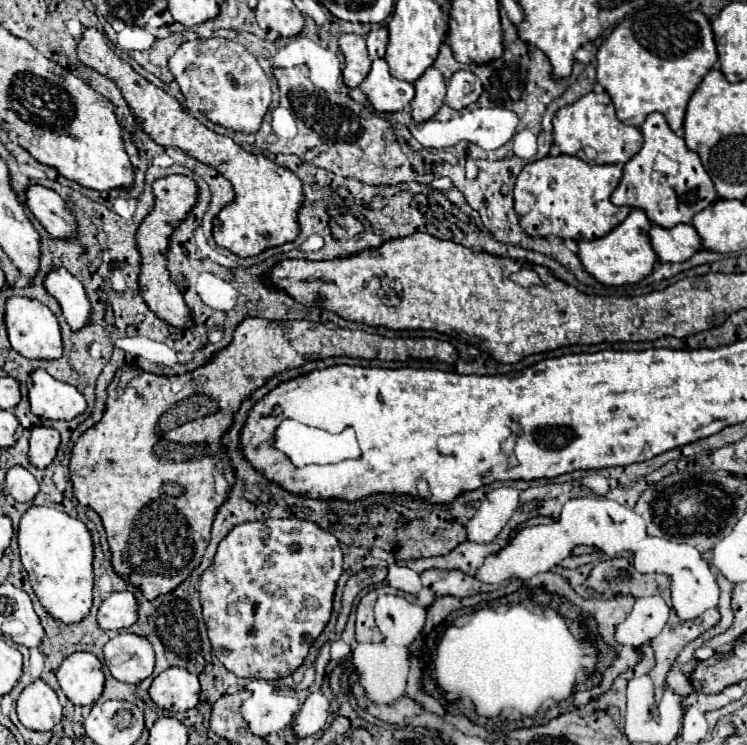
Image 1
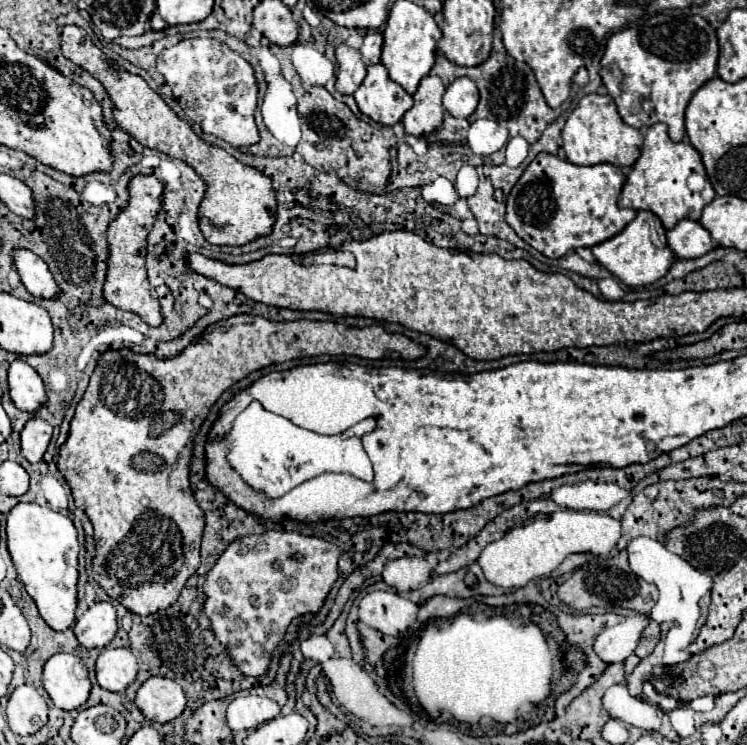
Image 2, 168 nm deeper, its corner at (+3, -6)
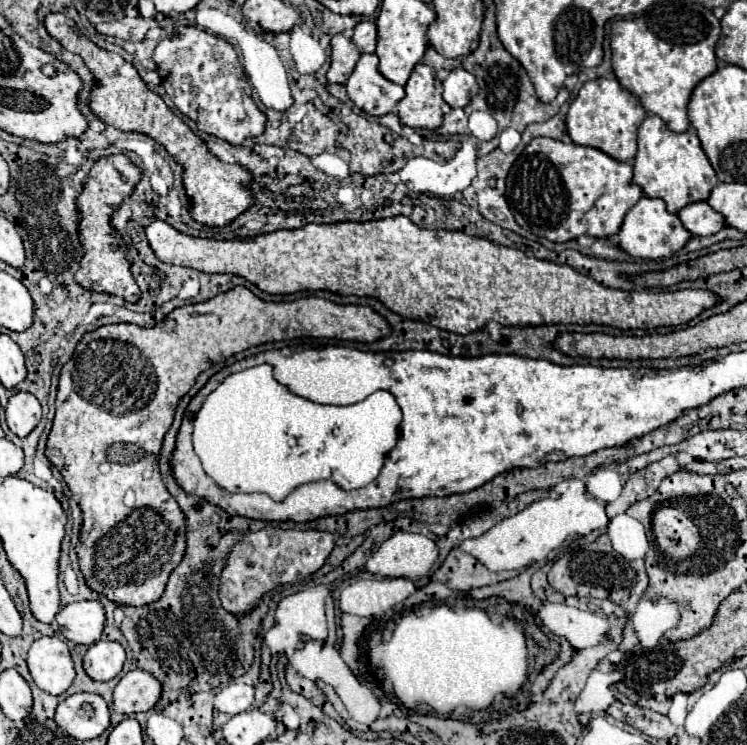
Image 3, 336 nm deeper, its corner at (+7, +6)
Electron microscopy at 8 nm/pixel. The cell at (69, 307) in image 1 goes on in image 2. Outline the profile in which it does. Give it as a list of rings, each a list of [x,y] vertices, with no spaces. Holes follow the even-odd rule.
[[[14,248],[12,250],[12,264],[14,264],[22,284],[26,286],[26,290],[32,296],[54,298],[60,294],[60,288],[54,282],[46,262],[42,258],[38,258],[34,252],[24,250],[24,248]]]

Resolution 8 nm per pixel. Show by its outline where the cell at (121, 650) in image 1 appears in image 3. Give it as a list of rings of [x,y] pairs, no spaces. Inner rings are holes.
[[[94,642],[84,654],[84,670],[92,680],[112,680],[122,672],[126,650],[118,642]]]

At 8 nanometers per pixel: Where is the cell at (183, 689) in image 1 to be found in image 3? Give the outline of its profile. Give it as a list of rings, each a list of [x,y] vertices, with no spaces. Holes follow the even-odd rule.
[[[130,670],[114,690],[114,706],[120,714],[132,716],[152,710],[162,698],[162,684],[146,670]]]

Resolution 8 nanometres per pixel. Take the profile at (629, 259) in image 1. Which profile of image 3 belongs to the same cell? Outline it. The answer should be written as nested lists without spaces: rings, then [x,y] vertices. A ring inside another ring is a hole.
[[[642,196],[626,214],[618,236],[618,248],[626,254],[630,254],[632,258],[650,258],[650,260],[660,260],[660,258],[670,258],[672,254],[676,254],[688,240],[690,240],[690,232],[686,232],[686,228],[682,228],[682,222],[678,220],[676,214],[670,214],[666,210],[664,200],[658,198],[648,198]]]

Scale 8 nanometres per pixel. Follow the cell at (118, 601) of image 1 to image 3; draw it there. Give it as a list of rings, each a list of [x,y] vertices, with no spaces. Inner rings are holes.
[[[82,600],[72,602],[64,606],[56,622],[60,624],[62,634],[74,642],[74,644],[94,644],[100,640],[104,624],[106,624],[106,612],[100,600]]]

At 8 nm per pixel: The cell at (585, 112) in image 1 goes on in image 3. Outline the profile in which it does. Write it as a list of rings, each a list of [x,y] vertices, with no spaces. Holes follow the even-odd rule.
[[[598,78],[586,82],[578,96],[570,102],[570,110],[566,114],[566,130],[574,144],[598,148],[620,162],[628,162],[636,154],[636,138],[644,118],[646,112],[638,100],[622,90],[616,78]]]

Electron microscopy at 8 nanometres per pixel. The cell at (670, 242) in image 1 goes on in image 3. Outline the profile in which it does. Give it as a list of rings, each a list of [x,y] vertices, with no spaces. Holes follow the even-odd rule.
[[[708,202],[688,204],[678,212],[678,218],[692,236],[712,236],[724,226],[722,216],[718,216],[718,212],[714,212]]]

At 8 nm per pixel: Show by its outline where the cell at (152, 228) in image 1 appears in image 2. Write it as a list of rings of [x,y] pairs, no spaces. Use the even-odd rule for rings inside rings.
[[[134,176],[128,184],[128,206],[120,210],[108,224],[106,238],[108,238],[108,272],[104,282],[104,300],[120,310],[128,310],[138,314],[146,324],[160,326],[162,314],[160,304],[150,296],[150,282],[146,276],[146,262],[144,262],[144,246],[148,230],[152,228],[156,214],[162,206],[162,190],[164,186],[154,176]]]

